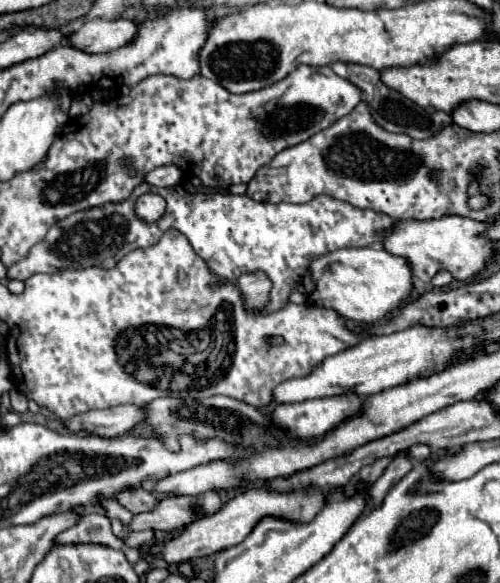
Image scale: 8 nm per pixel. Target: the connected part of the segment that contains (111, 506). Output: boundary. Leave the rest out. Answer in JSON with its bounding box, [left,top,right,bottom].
[97,497,131,525]

